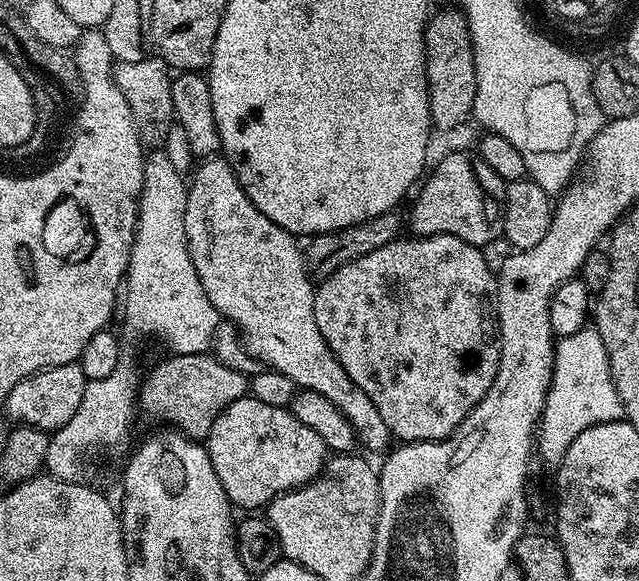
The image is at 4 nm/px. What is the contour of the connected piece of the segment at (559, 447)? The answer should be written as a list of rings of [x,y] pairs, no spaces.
[[[588,325],[580,329],[580,333],[558,339],[554,349],[554,377],[536,432],[537,458],[539,455],[550,469],[557,468],[568,445],[572,445],[584,429],[601,423],[617,423],[622,418],[622,402],[616,393],[608,353],[597,327]]]

